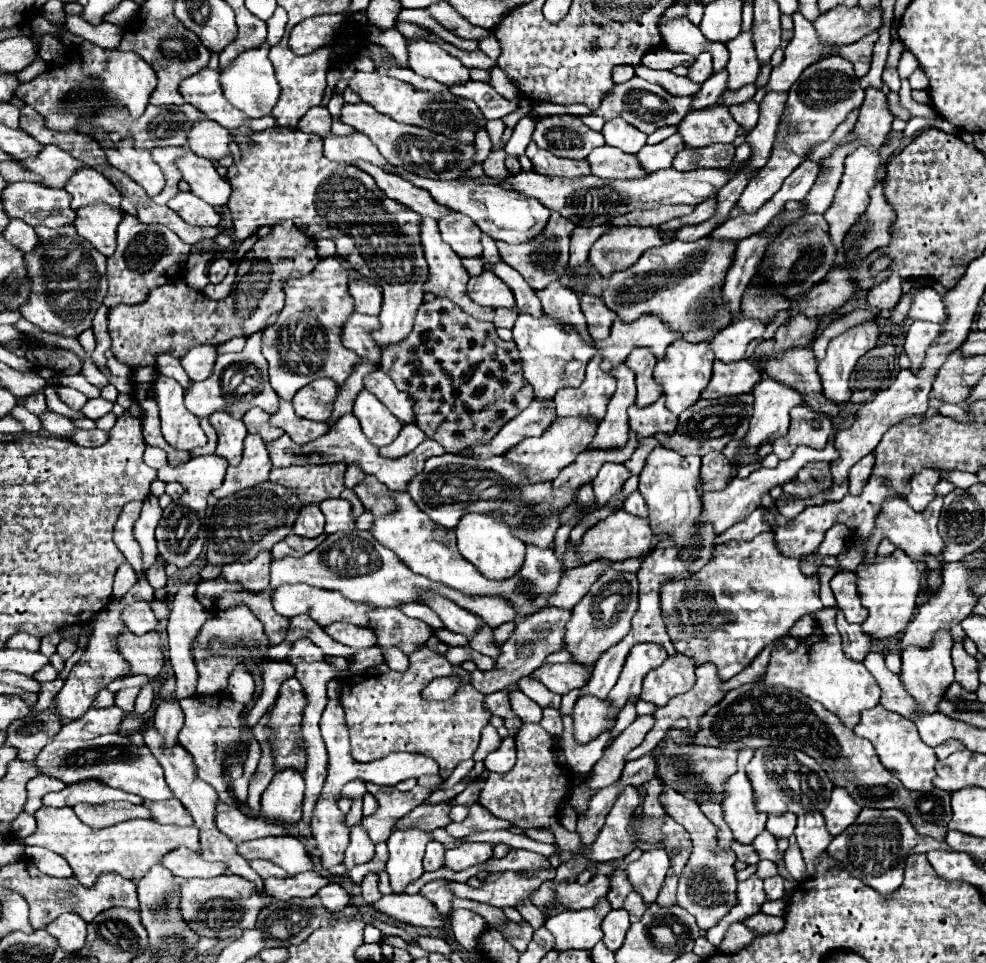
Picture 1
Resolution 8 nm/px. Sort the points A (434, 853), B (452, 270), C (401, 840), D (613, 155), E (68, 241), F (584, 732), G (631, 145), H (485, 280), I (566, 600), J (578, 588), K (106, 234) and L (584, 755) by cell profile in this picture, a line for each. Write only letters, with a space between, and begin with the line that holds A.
A
B
C
D
E
F
G
H
I J
K
L

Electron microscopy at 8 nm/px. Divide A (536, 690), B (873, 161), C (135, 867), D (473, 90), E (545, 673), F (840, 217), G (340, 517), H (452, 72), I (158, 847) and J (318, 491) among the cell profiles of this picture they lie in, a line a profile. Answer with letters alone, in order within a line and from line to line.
A
B F
C I
D
E
G
H
J

